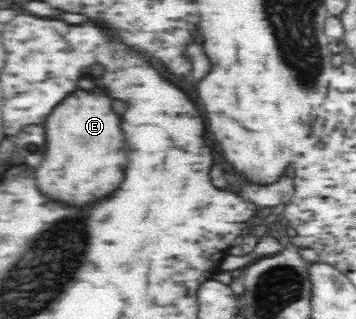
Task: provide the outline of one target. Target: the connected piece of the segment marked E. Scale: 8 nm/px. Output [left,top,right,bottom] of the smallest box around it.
[34,85,126,203]

